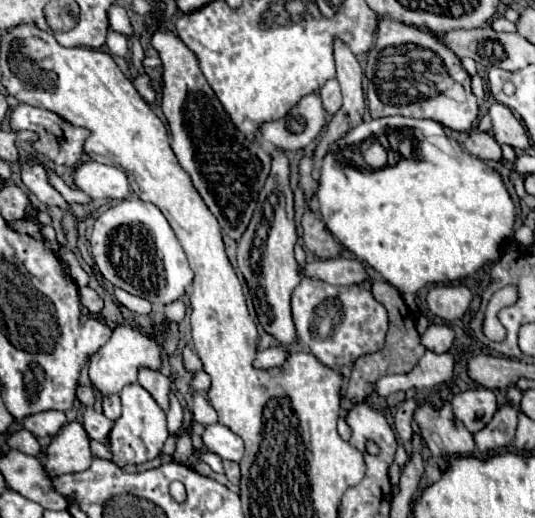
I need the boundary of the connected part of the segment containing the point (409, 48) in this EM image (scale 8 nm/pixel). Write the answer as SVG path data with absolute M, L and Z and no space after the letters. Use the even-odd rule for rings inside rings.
M381 19L377 41L367 57L365 75L369 79L367 99L371 117L419 117L433 119L455 131L469 131L479 115L477 99L471 93L471 77L463 71L459 57L433 33L409 27L399 21ZM449 85L463 85L465 101L447 95Z

